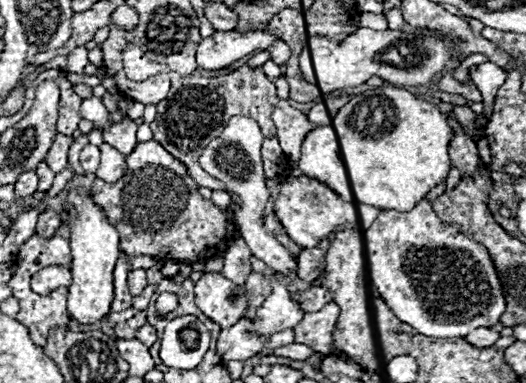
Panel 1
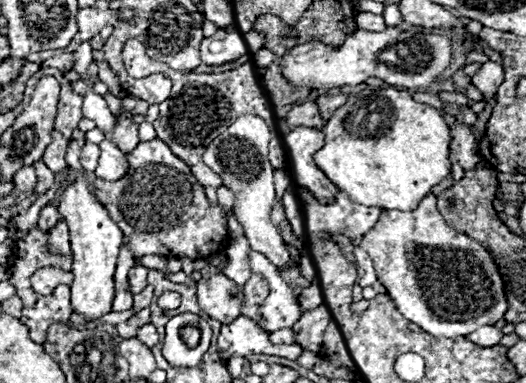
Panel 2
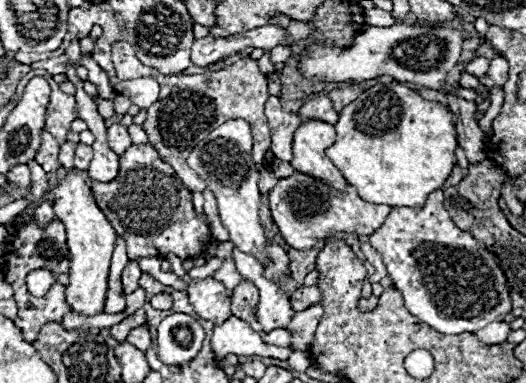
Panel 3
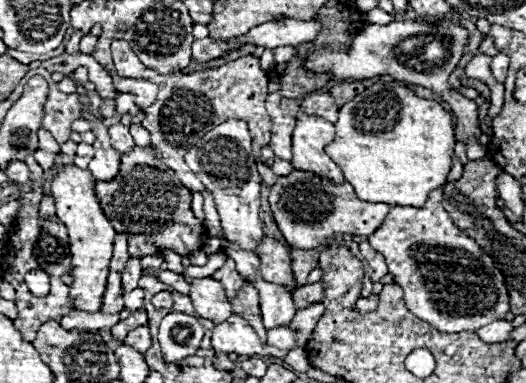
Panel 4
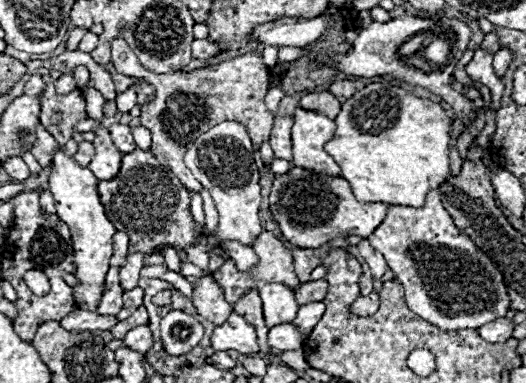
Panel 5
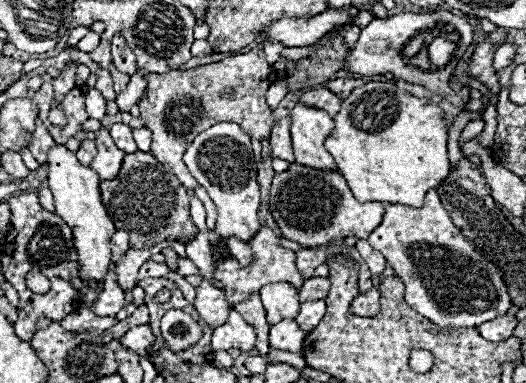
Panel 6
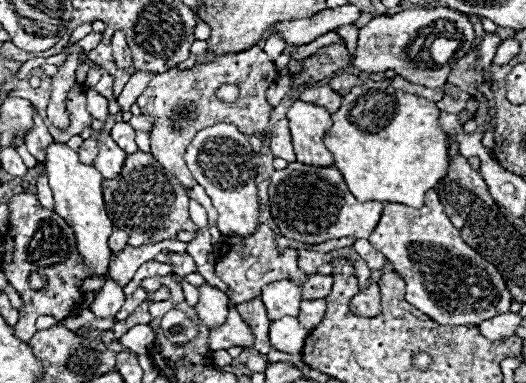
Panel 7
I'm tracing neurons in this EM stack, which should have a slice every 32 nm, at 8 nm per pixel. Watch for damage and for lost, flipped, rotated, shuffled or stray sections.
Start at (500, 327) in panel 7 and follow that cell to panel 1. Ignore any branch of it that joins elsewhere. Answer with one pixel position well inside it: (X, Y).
(484, 338)

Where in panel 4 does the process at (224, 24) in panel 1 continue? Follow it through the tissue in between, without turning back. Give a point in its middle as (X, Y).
(201, 9)

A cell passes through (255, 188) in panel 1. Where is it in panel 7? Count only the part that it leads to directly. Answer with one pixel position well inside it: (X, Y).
(221, 158)

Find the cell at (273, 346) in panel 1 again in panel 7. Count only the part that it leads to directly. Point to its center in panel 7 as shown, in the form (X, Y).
(286, 335)

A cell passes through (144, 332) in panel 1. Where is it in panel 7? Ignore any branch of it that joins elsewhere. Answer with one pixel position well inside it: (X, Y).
(140, 339)

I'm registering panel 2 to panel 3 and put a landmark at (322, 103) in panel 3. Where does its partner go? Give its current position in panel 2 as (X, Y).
(309, 106)

